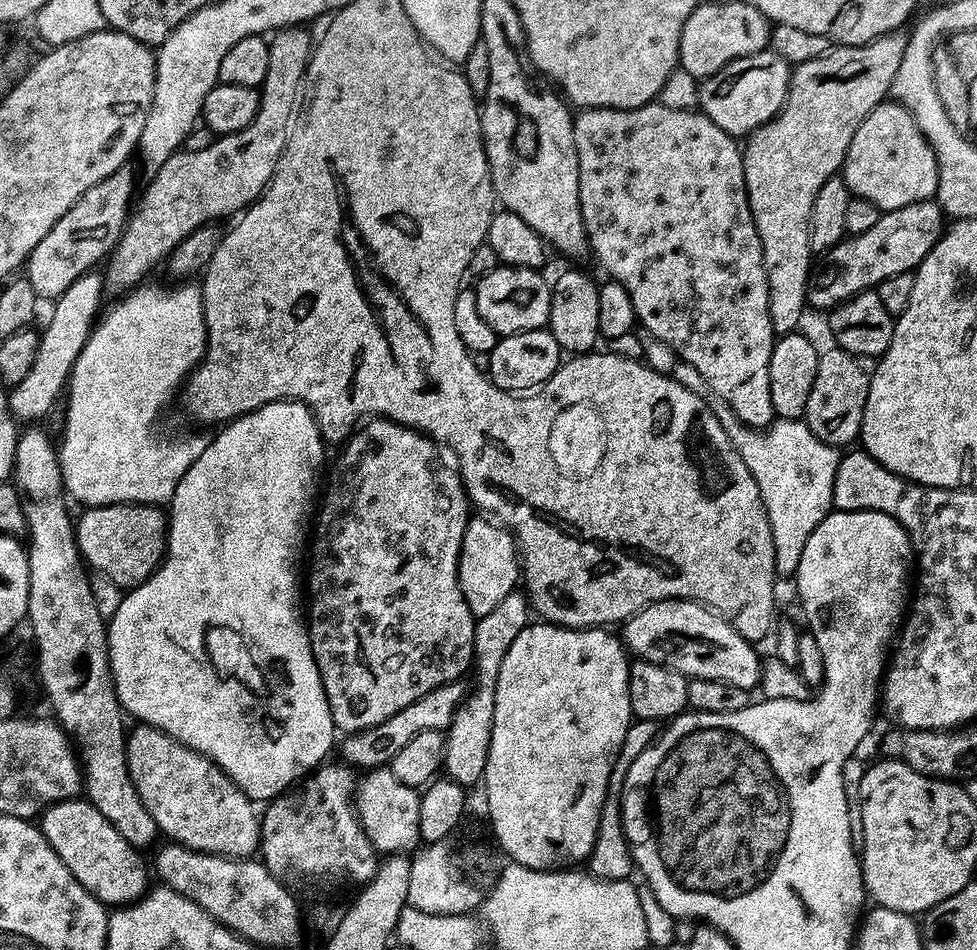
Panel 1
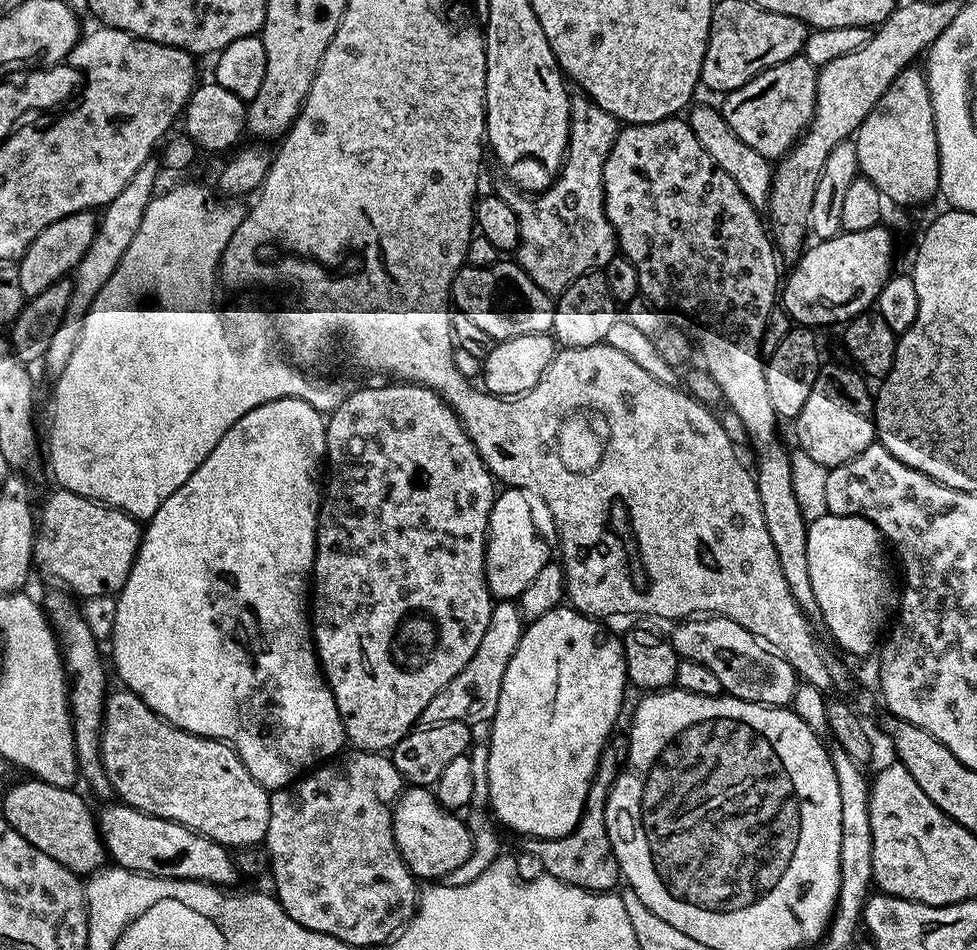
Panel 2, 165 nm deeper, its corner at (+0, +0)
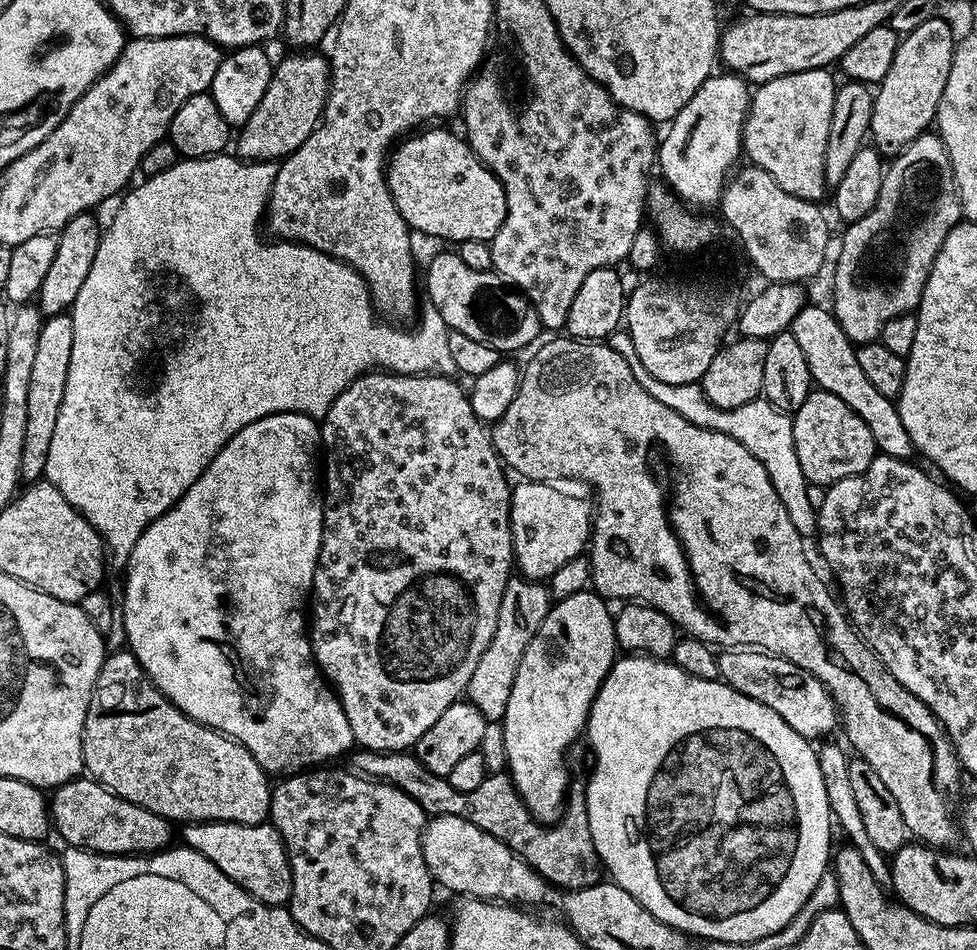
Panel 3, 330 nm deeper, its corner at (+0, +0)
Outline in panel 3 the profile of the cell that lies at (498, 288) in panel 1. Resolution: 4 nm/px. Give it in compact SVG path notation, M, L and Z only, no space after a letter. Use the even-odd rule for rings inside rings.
M455 251L438 253L429 262L428 273L425 276L423 273L422 284L423 287L424 284L428 287L427 299L436 307L438 314L442 314L442 322L446 322L446 326L453 332L466 334L477 342L486 342L486 346L494 346L494 350L501 354L512 354L508 352L516 352L527 344L535 345L541 339L540 319L529 300L517 289L505 284L504 279L495 272L470 270L470 266L466 266L466 262L462 262L462 258Z

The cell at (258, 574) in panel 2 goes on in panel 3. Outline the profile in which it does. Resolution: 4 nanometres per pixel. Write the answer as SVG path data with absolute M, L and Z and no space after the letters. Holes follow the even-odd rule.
M279 412L278 414L270 414L266 418L258 418L258 422L250 422L250 426L238 430L238 434L234 434L234 438L230 438L230 442L226 442L226 446L222 446L222 450L212 459L210 466L206 466L206 470L198 478L198 482L194 482L194 486L190 486L190 490L186 490L186 494L182 494L180 501L170 510L166 510L166 514L162 514L157 520L150 522L150 526L146 526L142 538L138 538L138 542L134 542L134 550L129 554L126 565L128 577L124 580L124 632L128 635L127 647L136 655L136 661L143 666L148 674L148 679L155 684L156 689L175 708L182 710L191 720L197 720L208 728L215 728L216 731L223 732L225 736L230 736L238 741L245 750L252 754L252 757L268 774L273 774L272 772L292 774L297 770L308 770L313 766L320 766L325 762L335 761L332 760L335 756L342 755L348 747L353 747L354 744L350 722L346 722L346 714L340 705L340 697L330 687L329 681L324 673L321 672L319 664L316 663L316 657L312 655L312 642L309 639L310 632L306 627L306 605L310 600L312 579L314 578L316 563L320 560L320 543L324 533L324 509L322 507L322 496L318 491L318 449L320 447L320 429L317 421L313 417L303 416L301 412Z

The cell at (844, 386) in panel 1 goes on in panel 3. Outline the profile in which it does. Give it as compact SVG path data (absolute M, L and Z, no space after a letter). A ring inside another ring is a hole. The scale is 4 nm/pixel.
M819 390L809 392L806 402L802 402L791 419L794 450L809 485L827 486L842 478L860 476L878 454L870 426L834 394Z

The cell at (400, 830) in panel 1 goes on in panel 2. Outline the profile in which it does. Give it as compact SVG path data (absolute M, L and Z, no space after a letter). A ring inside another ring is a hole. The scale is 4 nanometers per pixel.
M415 786L405 787L395 808L392 809L394 842L412 871L424 882L436 882L462 866L470 858L472 836L465 821L455 811L444 808L436 801L435 791Z

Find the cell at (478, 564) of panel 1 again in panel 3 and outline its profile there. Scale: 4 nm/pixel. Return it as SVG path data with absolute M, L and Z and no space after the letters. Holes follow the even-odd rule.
M520 482L512 488L512 558L525 580L547 581L566 562L589 547L594 508L580 496L567 496L548 482ZM584 548L584 549L583 549Z

